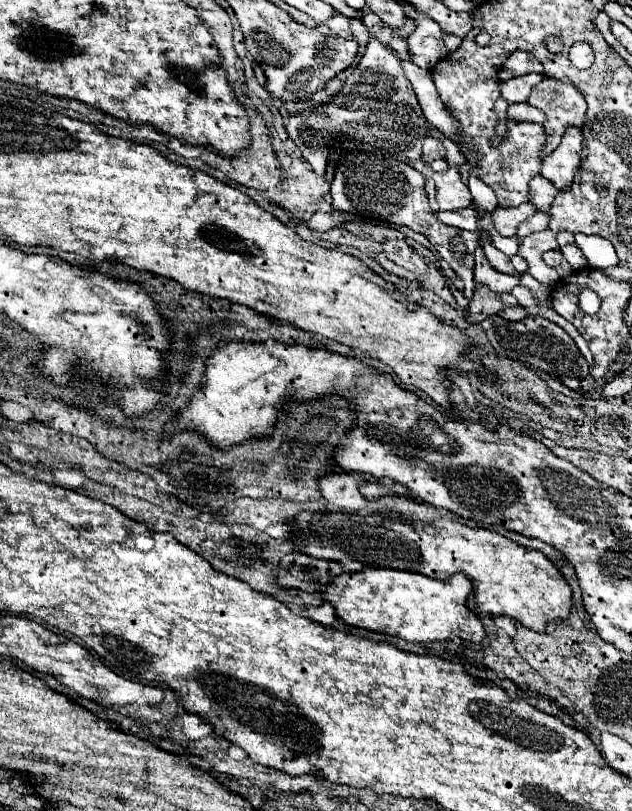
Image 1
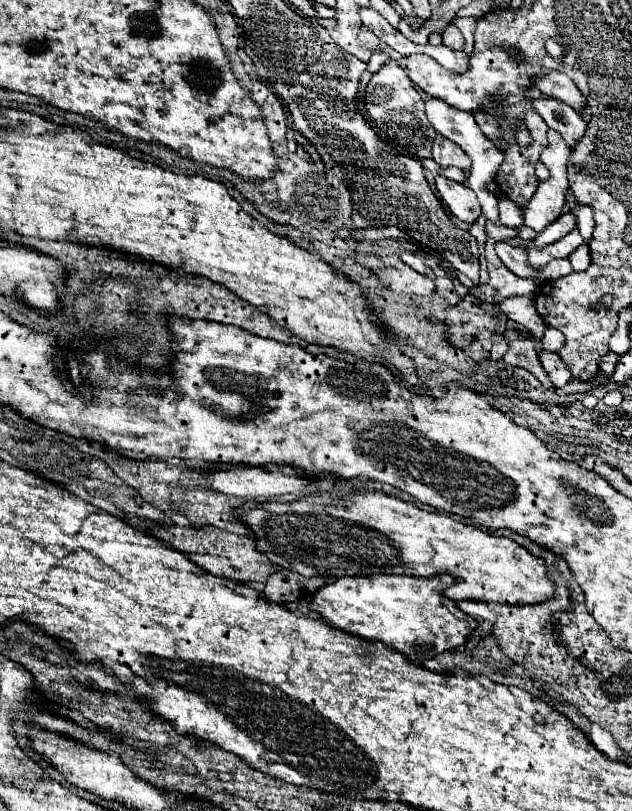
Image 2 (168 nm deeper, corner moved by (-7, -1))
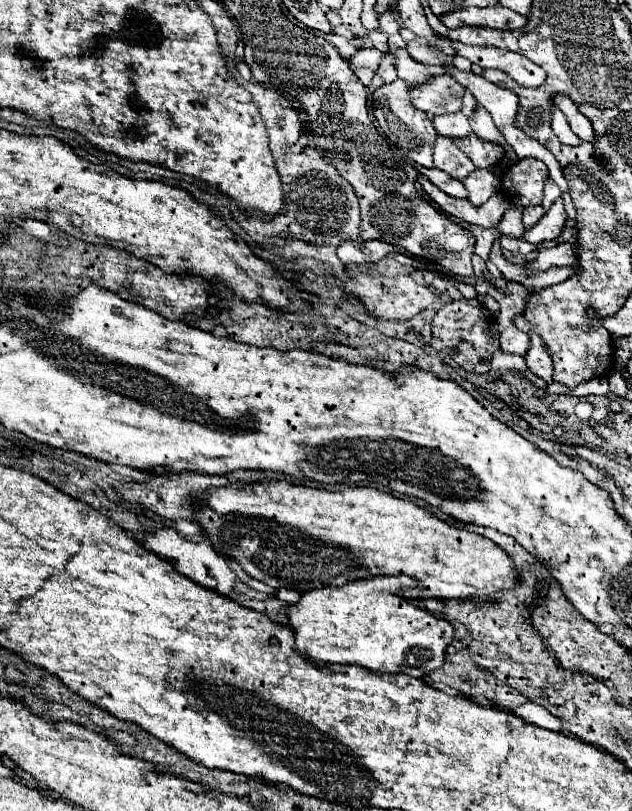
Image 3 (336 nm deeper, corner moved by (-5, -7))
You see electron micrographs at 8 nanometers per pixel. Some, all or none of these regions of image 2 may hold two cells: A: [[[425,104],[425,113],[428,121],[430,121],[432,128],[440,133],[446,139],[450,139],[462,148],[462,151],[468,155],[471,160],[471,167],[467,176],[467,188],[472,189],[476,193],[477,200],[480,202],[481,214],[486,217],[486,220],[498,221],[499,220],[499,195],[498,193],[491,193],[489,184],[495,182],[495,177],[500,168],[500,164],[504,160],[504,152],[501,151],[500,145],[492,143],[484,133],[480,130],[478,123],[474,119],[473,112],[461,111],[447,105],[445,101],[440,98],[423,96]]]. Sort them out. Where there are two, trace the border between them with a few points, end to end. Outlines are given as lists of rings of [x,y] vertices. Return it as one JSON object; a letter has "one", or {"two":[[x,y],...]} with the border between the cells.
{"A":"one"}

